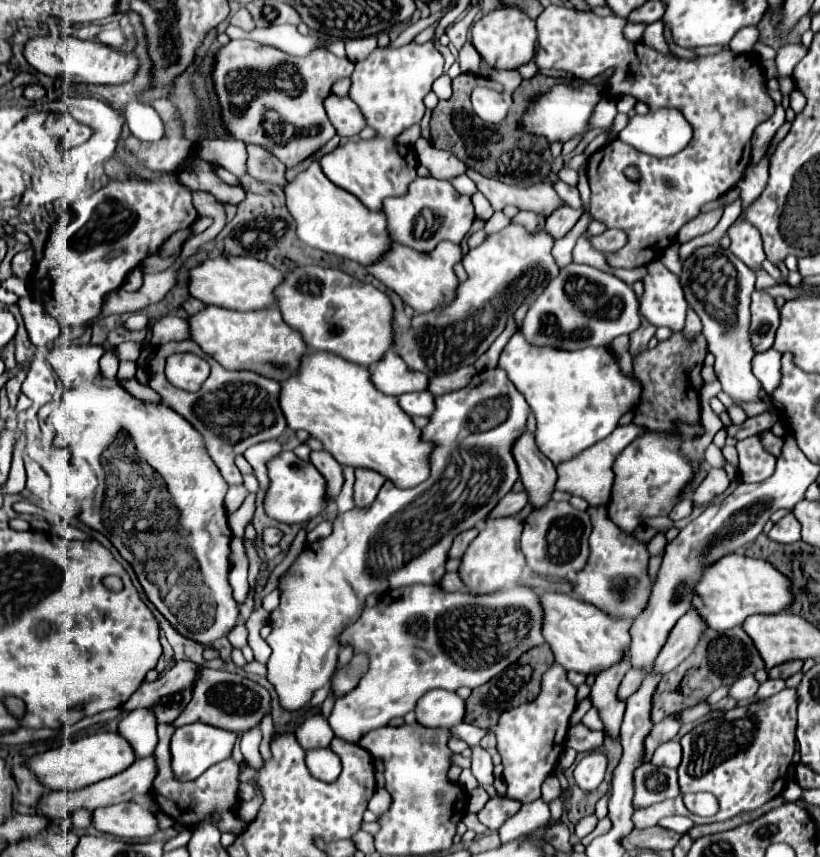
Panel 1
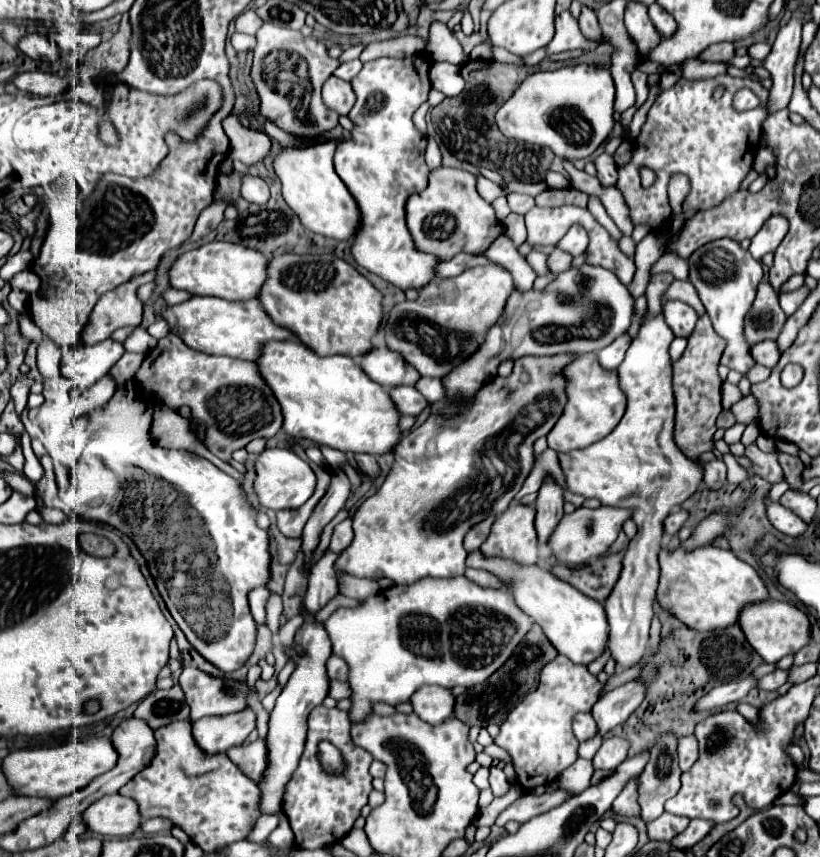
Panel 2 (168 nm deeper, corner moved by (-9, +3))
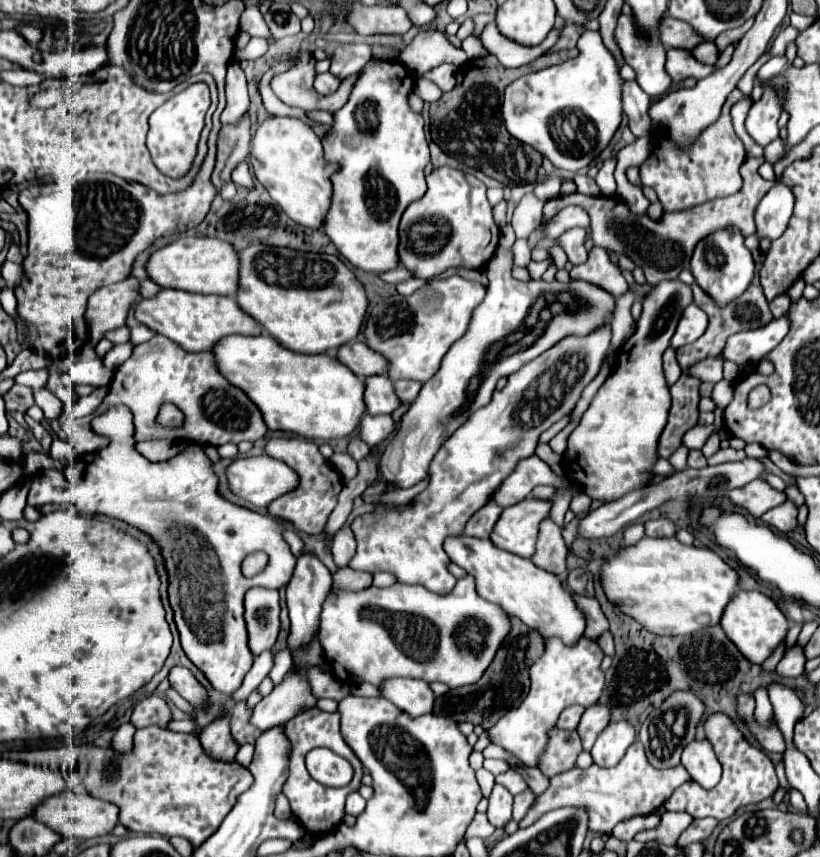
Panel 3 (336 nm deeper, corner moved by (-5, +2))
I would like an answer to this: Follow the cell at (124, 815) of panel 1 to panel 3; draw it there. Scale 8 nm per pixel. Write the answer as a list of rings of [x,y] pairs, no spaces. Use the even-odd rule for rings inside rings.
[[[63,791],[59,795],[51,795],[35,807],[35,813],[31,813],[35,821],[51,827],[55,833],[63,835],[67,841],[77,839],[93,839],[107,835],[117,825],[117,809],[115,805],[107,801],[99,801],[95,797],[89,797],[87,793],[75,793],[75,791]]]

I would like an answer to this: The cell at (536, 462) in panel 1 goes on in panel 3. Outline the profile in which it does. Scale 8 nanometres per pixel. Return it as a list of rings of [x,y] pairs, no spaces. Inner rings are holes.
[[[551,519],[543,521],[541,531],[539,531],[539,541],[537,541],[537,551],[531,557],[531,561],[539,567],[545,569],[557,577],[565,573],[565,557],[567,557],[567,547],[561,537],[561,529],[555,527]]]

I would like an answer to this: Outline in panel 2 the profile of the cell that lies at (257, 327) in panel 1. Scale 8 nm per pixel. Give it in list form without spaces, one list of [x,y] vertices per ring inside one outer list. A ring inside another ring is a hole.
[[[193,296],[191,300],[175,306],[167,306],[163,318],[187,346],[219,356],[231,356],[239,360],[259,360],[263,346],[271,340],[291,340],[295,334],[275,324],[263,310],[259,298],[247,302],[227,302],[209,296]]]

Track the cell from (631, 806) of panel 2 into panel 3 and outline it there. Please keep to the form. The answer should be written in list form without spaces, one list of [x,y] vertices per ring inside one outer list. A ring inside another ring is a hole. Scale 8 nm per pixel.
[[[635,741],[615,767],[607,769],[593,763],[587,769],[573,767],[567,773],[559,773],[551,777],[547,791],[529,809],[527,817],[519,823],[519,827],[529,827],[537,819],[541,819],[545,813],[559,807],[583,807],[589,815],[591,831],[611,833],[613,827],[625,819],[631,819],[635,815],[655,813],[671,797],[671,793],[687,781],[691,781],[691,775],[687,773],[683,765],[677,765],[673,769],[655,769],[643,751],[643,745]]]

